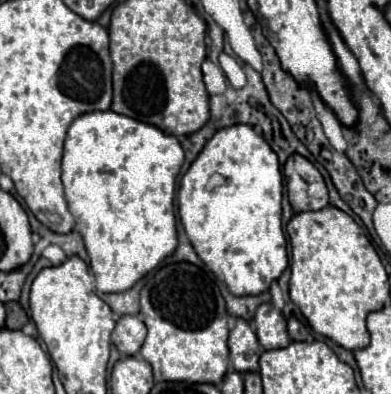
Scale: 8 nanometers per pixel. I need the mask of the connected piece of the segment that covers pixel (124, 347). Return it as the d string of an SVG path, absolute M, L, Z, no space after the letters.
M121 316L117 320L117 326L113 330L113 344L117 350L125 356L133 356L139 352L143 340L145 340L147 328L141 320L141 316Z

